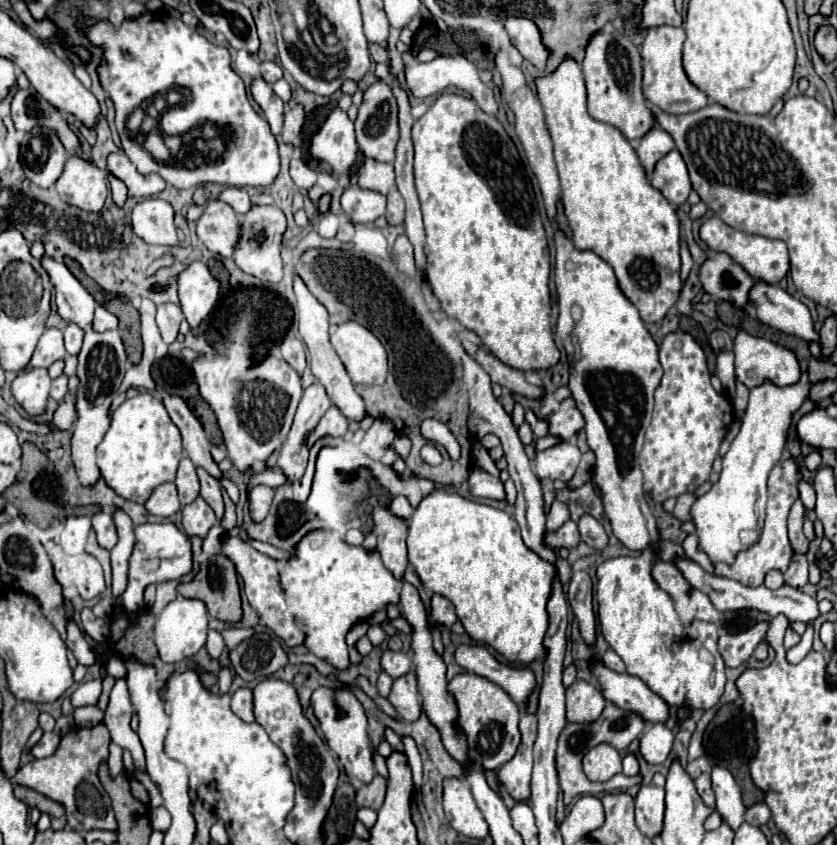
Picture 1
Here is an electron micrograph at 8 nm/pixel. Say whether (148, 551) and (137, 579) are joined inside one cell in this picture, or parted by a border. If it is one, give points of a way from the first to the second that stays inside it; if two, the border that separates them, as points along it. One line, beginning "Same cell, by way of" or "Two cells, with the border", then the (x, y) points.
Same cell, by way of (136, 574)

